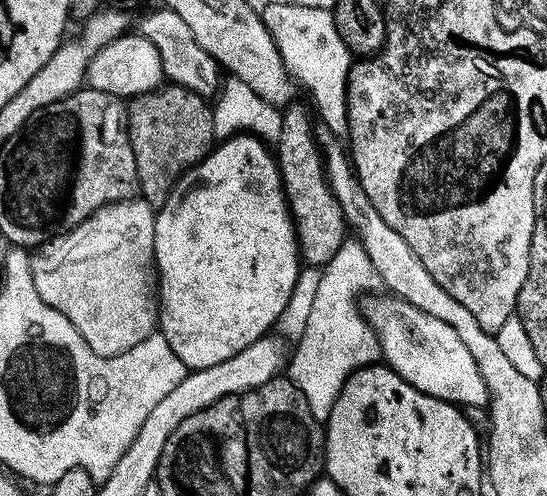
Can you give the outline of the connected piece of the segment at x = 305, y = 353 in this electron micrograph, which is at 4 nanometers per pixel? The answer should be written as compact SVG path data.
M345 239L338 253L322 268L320 283L315 293L311 313L308 317L306 328L295 345L296 353L291 353L290 363L286 372L292 383L297 384L310 406L310 414L321 422L327 422L330 418L330 410L340 393L340 385L349 374L354 373L359 368L367 367L375 363L381 357L380 344L368 321L363 317L361 309L356 304L356 295L375 293L381 289L383 284L381 276L378 274L370 262L369 255L366 254L364 245L357 239Z

